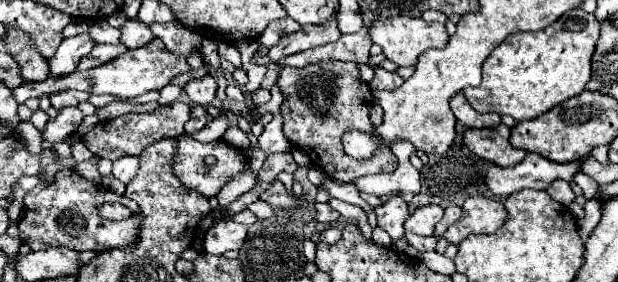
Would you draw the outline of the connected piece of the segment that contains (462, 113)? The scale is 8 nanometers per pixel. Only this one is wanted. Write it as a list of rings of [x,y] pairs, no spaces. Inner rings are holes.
[[[462,93],[454,95],[454,99],[450,101],[450,107],[456,115],[456,119],[470,129],[484,129],[484,127],[496,127],[500,123],[500,117],[496,113],[478,113],[470,107],[470,103],[466,101],[466,97]]]

